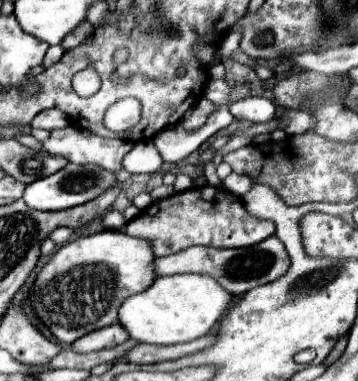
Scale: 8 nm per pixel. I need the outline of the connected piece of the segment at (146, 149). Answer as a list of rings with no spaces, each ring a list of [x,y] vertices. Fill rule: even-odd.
[[[136,142],[132,152],[124,158],[124,170],[130,174],[138,172],[158,172],[162,166],[162,156],[156,150],[154,142]]]

